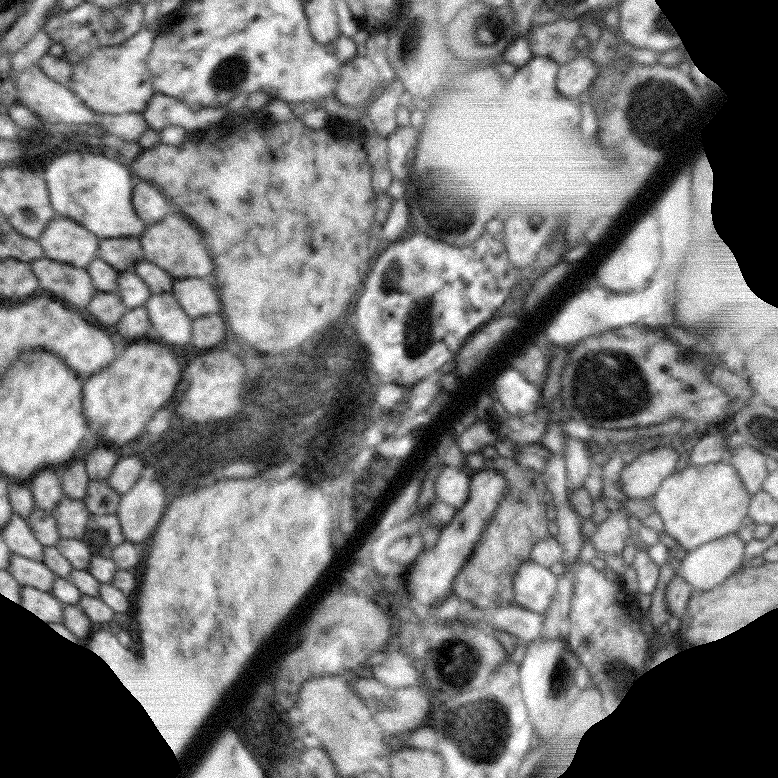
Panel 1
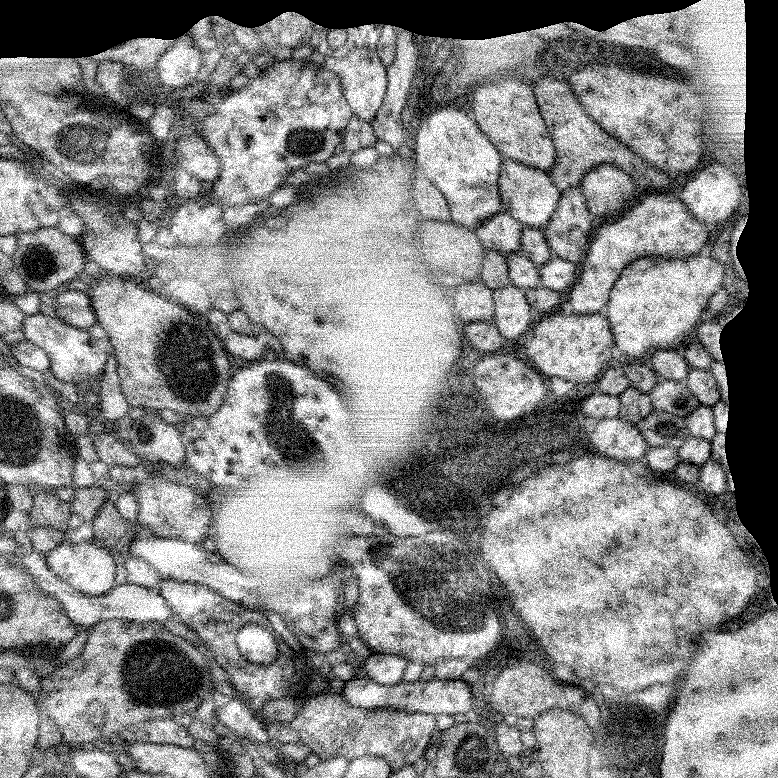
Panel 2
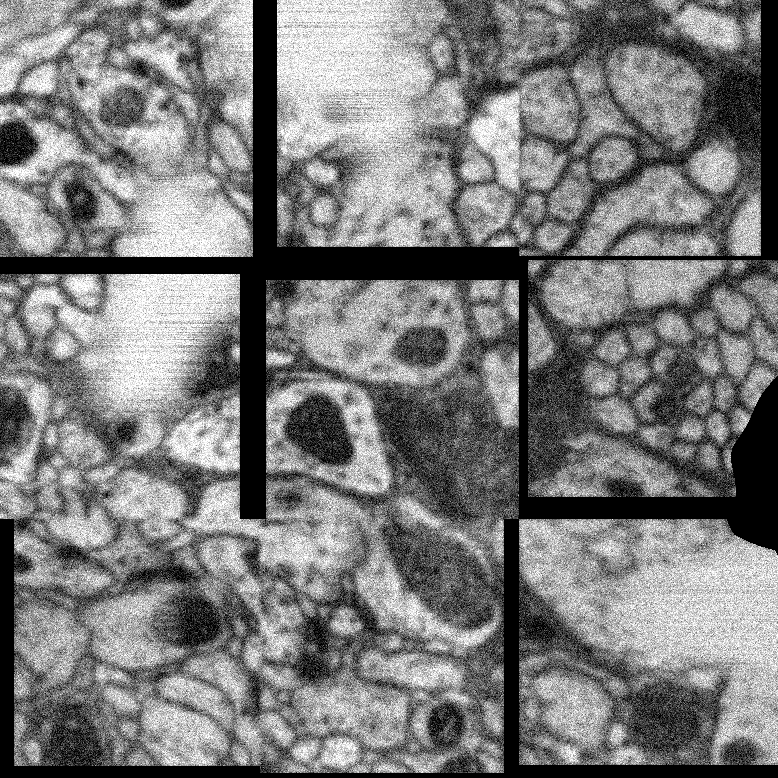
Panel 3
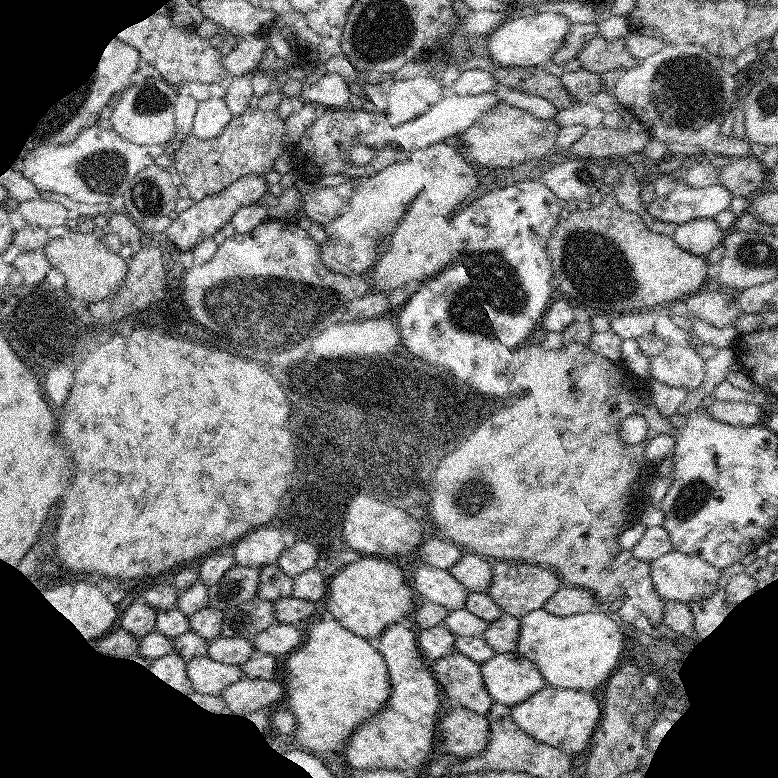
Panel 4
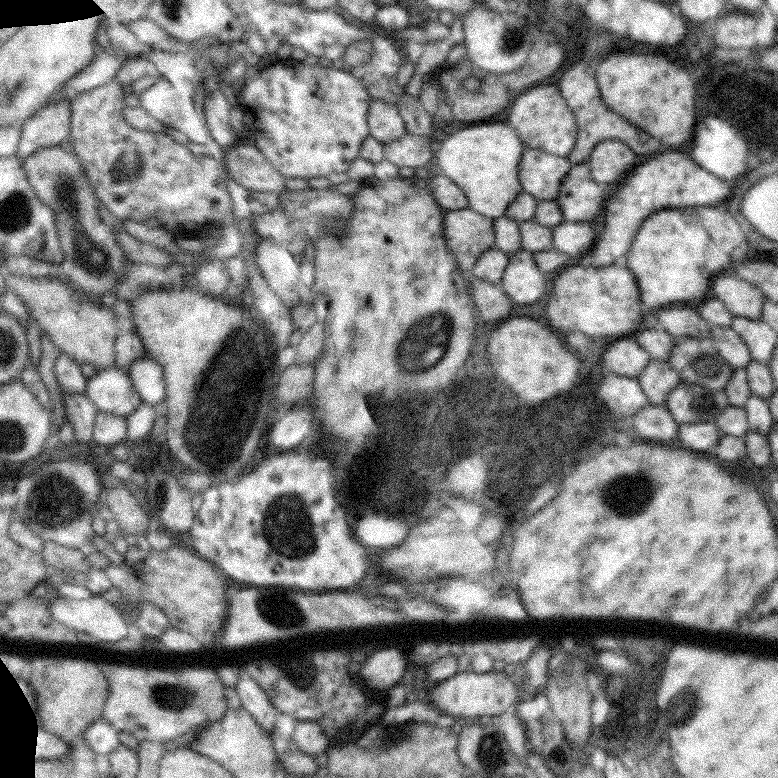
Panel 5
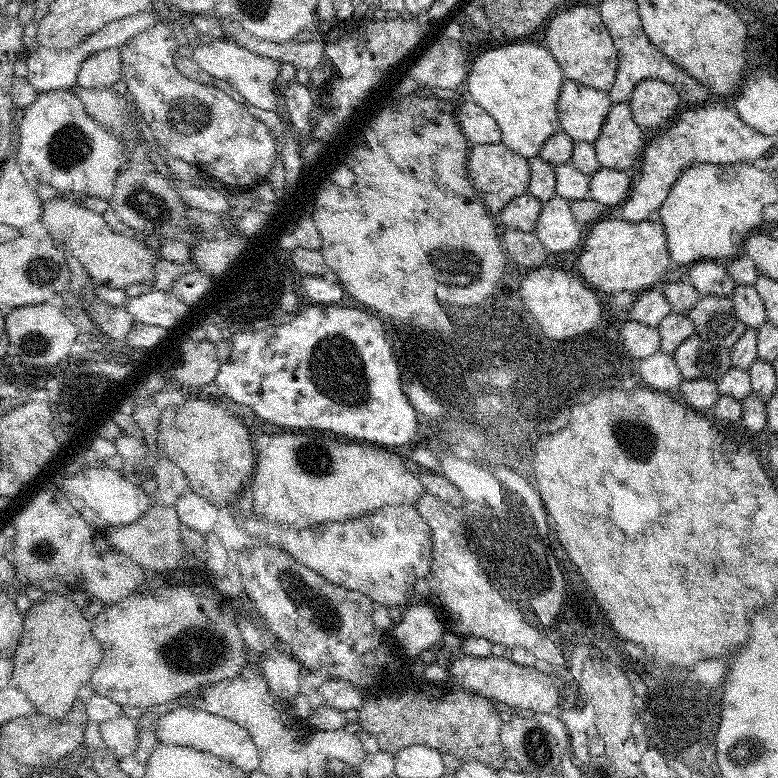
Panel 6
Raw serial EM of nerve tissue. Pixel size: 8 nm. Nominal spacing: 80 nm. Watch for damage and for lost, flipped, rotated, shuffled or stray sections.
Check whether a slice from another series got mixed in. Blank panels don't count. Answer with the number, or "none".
none

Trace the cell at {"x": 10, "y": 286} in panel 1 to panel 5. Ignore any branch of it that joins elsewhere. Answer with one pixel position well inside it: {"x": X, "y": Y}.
{"x": 610, "y": 159}

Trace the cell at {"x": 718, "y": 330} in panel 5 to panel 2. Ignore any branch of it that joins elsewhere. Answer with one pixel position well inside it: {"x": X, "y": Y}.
{"x": 701, "y": 383}

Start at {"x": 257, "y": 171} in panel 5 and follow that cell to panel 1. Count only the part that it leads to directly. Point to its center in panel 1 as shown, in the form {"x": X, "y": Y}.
{"x": 319, "y": 10}

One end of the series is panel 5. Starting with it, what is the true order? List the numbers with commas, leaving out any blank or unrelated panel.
5, 6, 3, 4, 2, 1

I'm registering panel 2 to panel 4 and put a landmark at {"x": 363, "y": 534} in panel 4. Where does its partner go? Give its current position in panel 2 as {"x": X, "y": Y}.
{"x": 530, "y": 390}

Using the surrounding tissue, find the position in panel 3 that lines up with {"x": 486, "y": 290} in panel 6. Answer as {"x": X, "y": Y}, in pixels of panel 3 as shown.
{"x": 449, "y": 368}

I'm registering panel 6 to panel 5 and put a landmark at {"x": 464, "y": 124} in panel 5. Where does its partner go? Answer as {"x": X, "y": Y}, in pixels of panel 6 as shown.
{"x": 498, "y": 43}

